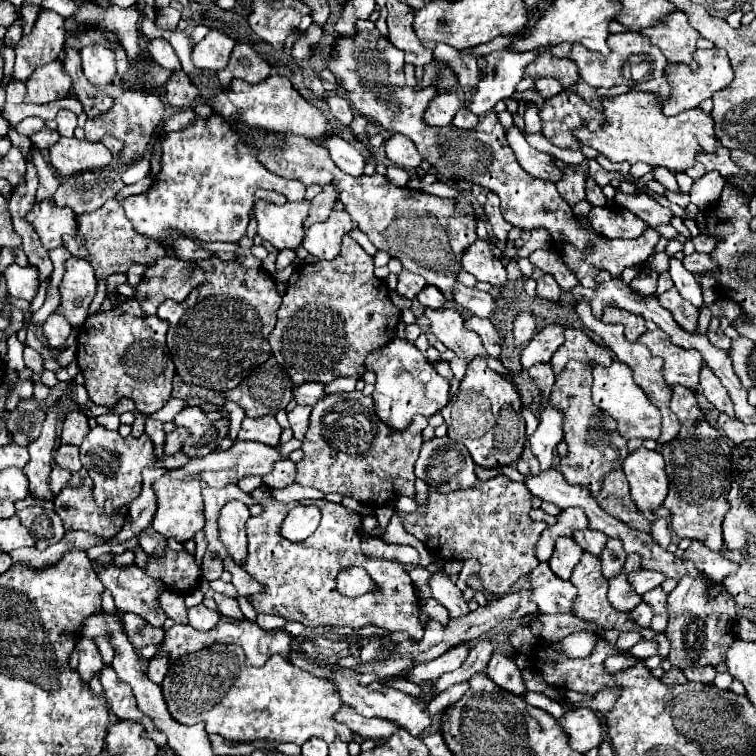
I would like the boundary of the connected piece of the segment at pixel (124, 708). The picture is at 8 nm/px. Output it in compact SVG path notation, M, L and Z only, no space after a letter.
M104 665L104 667L102 667L102 671L100 671L100 683L102 683L102 687L104 687L108 705L110 705L112 713L114 713L118 719L138 721L138 723L142 723L142 725L148 729L148 733L154 731L152 719L148 719L148 717L136 707L136 699L134 699L134 695L132 695L132 689L118 679L116 671L112 669L112 665Z

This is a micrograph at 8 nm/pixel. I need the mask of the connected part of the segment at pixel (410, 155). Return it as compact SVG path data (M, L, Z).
M392 135L388 141L384 141L386 155L392 163L400 165L402 169L414 169L422 163L422 157L414 143L404 135Z

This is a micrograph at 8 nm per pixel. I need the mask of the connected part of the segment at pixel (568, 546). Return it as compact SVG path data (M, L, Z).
M560 537L556 541L556 549L554 549L554 555L550 557L550 569L562 577L562 579L570 579L572 575L572 569L578 565L580 557L582 557L582 549L580 545L572 539L572 537Z

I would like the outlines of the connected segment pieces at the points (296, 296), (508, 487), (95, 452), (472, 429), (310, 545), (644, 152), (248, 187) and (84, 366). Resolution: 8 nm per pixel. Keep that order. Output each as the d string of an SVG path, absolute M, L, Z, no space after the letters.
M350 237L342 239L342 253L332 261L318 261L314 265L304 263L298 271L288 279L286 297L282 297L282 305L278 311L278 323L268 335L268 343L272 347L272 355L280 365L288 371L292 383L298 387L306 381L322 381L330 383L336 377L358 377L364 373L364 359L368 353L386 347L394 335L396 325L400 321L400 309L390 301L388 285L374 275L372 257Z
M496 475L486 483L476 481L468 491L454 491L448 495L430 491L428 497L428 505L420 505L416 513L400 513L402 525L446 561L476 557L482 565L480 579L486 591L498 595L508 593L516 579L538 567L536 543L546 523L530 519L534 497L524 483L512 481L506 475Z
M102 425L92 427L88 431L88 435L84 437L84 443L80 445L80 461L88 469L92 481L94 481L96 503L104 503L106 497L110 497L112 503L116 503L116 507L126 505L140 495L140 489L142 489L142 475L140 473L148 465L176 469L184 466L190 460L182 452L178 452L175 456L167 455L164 459L156 459L154 449L152 449L152 441L148 439L146 433L142 433L140 437L132 437L132 435L122 437L118 431L110 431Z
M476 357L468 363L456 401L450 401L442 409L442 415L448 425L448 435L466 445L474 463L498 467L518 461L526 443L520 391L508 377L488 369L484 357Z
M260 485L256 487L252 493L250 493L258 505L264 507L262 515L258 517L250 517L248 523L246 523L246 533L248 533L248 555L242 563L242 569L246 573L250 573L250 577L254 577L260 585L262 585L262 591L260 593L254 593L248 597L248 601L252 603L252 607L258 611L258 613L272 613L272 615L282 615L284 619L288 621L300 621L304 623L306 627L326 627L326 625L334 625L334 627L364 627L364 625L376 625L376 627L382 627L382 629L388 629L388 631L406 631L410 633L410 637L418 639L422 637L422 623L418 621L418 607L410 605L410 607L396 607L396 605L388 605L386 599L382 595L374 595L374 593L368 593L368 595L360 595L356 599L350 599L350 597L344 597L336 591L336 577L342 569L346 567L354 567L354 565L362 565L364 561L364 555L362 555L362 549L360 549L360 543L362 543L362 535L358 533L358 529L362 527L362 515L346 509L344 505L340 503L330 503L326 499L320 499L316 501L314 505L322 511L322 523L320 527L306 539L306 541L300 541L300 543L292 543L288 539L284 539L280 535L280 525L284 521L284 517L288 515L288 511L296 505L302 505L300 501L296 503L280 503L276 501L268 487L266 485Z
M624 93L618 97L606 97L604 113L608 115L608 127L600 131L576 129L574 135L584 143L600 151L612 163L628 161L630 165L642 161L652 167L662 165L672 171L686 171L696 165L696 155L706 151L716 151L714 119L702 109L684 111L676 117L666 117L662 113L662 101L652 93Z
M216 113L206 119L196 115L190 127L166 133L162 139L162 157L172 157L172 161L162 161L162 171L156 175L150 191L126 197L122 207L132 227L148 239L162 243L168 255L172 253L166 237L172 239L176 235L172 231L182 231L190 239L196 237L202 241L240 241L246 235L256 189L282 193L288 201L302 201L306 193L304 183L268 171L258 159L258 149L244 143Z
M126 299L126 303L122 303L118 309L90 315L80 327L78 353L76 353L76 361L84 375L84 387L90 399L96 405L112 407L118 399L128 397L136 403L138 411L146 415L152 415L158 409L162 409L164 403L170 399L172 377L174 377L172 357L166 347L166 331L168 331L168 323L156 315L146 315L136 299Z

